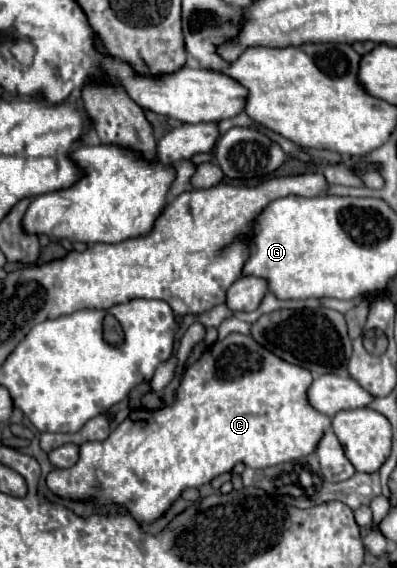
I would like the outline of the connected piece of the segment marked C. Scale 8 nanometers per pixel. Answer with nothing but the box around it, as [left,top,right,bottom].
[46,333,330,523]

